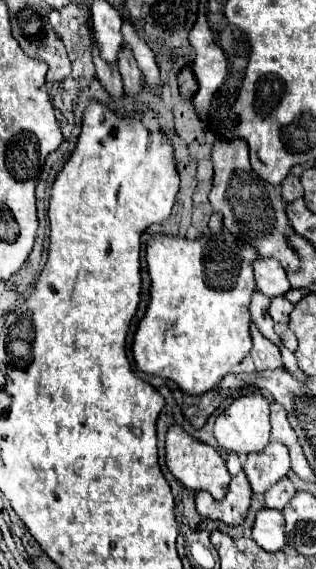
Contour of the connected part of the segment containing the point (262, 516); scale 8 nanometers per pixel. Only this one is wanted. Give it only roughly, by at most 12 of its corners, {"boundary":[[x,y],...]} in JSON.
{"boundary":[[263,508],[253,524],[253,540],[267,552],[285,546],[283,514]]}

